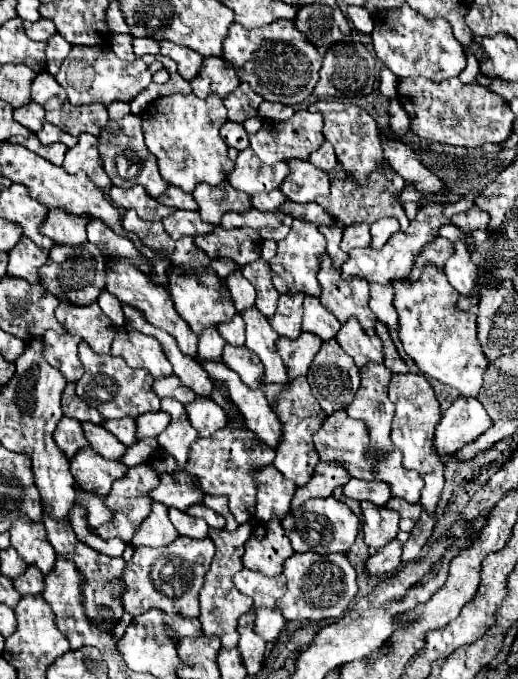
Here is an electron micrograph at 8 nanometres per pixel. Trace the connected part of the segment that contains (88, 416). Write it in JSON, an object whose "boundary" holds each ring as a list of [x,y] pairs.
{"boundary":[[[68,383],[66,389],[64,389],[64,399],[62,399],[62,409],[64,409],[64,415],[68,417],[74,417],[78,421],[90,421],[94,425],[102,425],[104,417],[92,409],[90,405],[86,405],[74,391],[74,383]]]}

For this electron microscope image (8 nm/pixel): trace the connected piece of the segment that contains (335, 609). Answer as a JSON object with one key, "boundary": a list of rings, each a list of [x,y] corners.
{"boundary":[[[294,553],[284,563],[284,575],[288,579],[288,589],[284,597],[278,599],[278,607],[286,621],[320,621],[342,617],[358,595],[356,571],[350,565],[346,553]]]}

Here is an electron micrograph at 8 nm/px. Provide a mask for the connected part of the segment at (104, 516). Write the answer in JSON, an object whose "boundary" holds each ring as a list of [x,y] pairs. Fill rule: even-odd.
{"boundary":[[[82,489],[76,491],[76,503],[86,509],[86,519],[92,529],[112,519],[112,509],[106,505],[106,497],[108,495],[98,495],[98,493],[82,491]]]}

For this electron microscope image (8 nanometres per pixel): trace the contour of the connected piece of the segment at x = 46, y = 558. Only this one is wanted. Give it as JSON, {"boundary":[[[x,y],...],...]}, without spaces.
{"boundary":[[[16,521],[10,527],[12,535],[12,547],[18,551],[18,555],[24,559],[26,565],[38,567],[44,575],[48,575],[54,569],[56,553],[52,545],[48,543],[44,525],[32,525],[32,521]]]}

